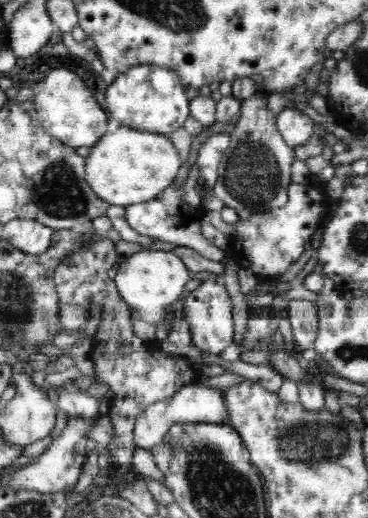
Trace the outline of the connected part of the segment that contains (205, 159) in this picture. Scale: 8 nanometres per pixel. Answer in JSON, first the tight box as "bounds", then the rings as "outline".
{"bounds":[197,133,230,189],"outline":[[[213,133],[200,145],[197,164],[205,181],[204,186],[213,189],[218,178],[218,164],[229,146],[230,135],[224,133]]]}

